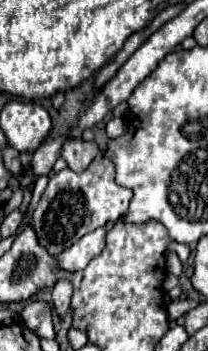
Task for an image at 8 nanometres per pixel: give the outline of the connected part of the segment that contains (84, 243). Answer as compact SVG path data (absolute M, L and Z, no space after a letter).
M97 228L95 232L83 236L79 242L75 242L71 248L61 252L57 256L57 264L61 270L67 272L77 272L83 270L93 256L99 256L105 248L105 228Z

